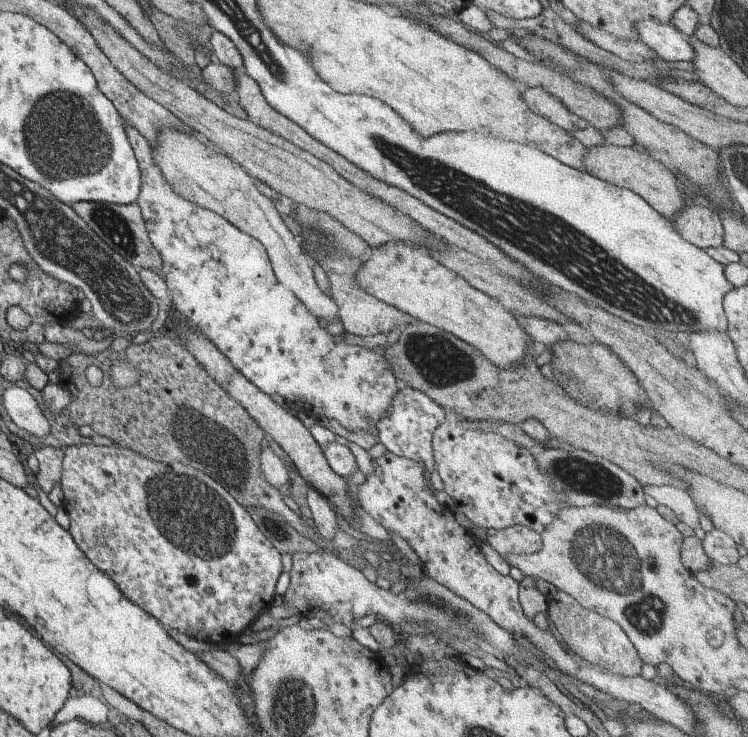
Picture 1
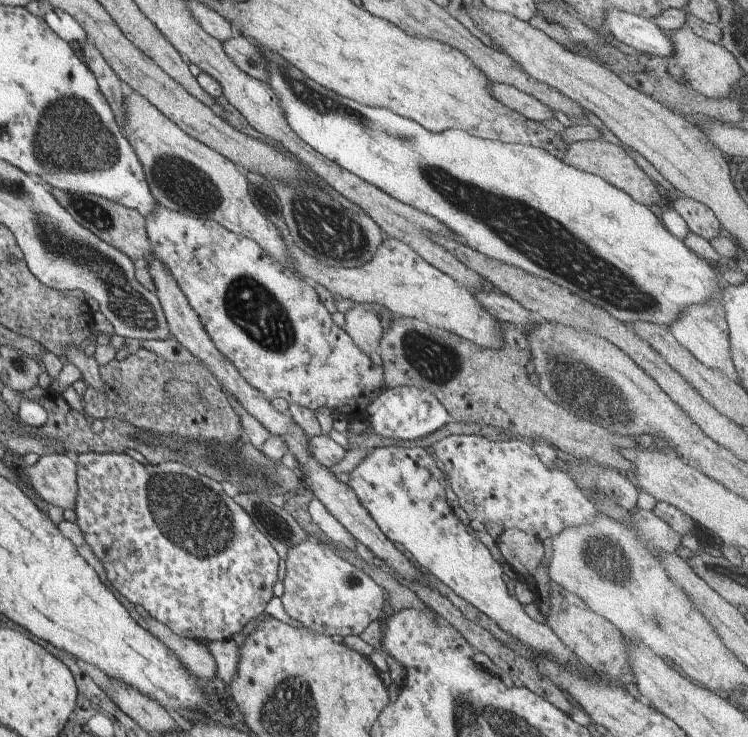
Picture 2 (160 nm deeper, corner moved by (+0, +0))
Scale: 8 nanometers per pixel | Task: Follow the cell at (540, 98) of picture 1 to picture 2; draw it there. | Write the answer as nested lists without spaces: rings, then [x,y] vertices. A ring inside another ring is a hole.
[[[490,82],[489,93],[502,106],[516,111],[527,119],[540,122],[546,119],[554,119],[553,110],[550,107],[542,104],[537,98],[530,96],[528,93],[518,90],[515,86]]]

